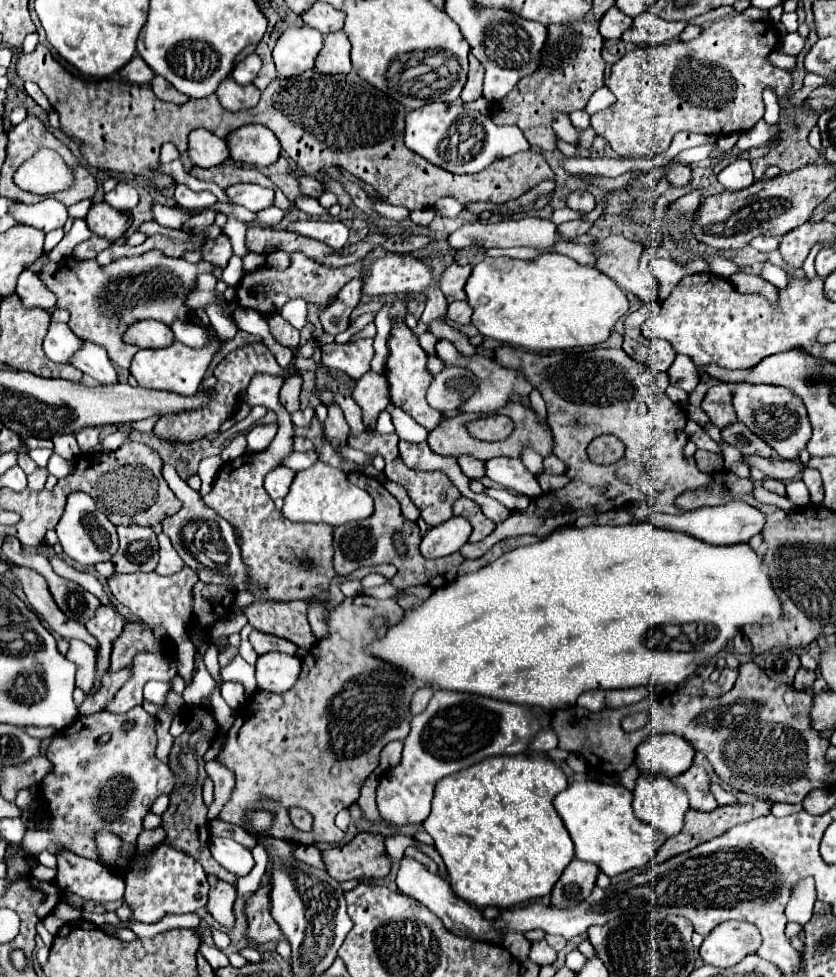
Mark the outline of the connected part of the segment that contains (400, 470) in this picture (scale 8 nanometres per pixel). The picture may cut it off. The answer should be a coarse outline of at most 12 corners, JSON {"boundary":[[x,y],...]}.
{"boundary":[[364,431],[354,449],[382,455],[386,479],[406,487],[420,517],[440,525],[460,491],[442,471],[406,467],[396,433]]}

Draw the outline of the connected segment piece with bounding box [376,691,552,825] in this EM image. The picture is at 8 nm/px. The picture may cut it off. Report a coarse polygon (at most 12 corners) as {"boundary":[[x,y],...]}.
{"boundary":[[436,691],[376,789],[418,825],[438,779],[518,755],[552,715]]}

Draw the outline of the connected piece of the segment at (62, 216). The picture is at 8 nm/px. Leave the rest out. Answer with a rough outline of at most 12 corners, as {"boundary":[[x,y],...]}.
{"boundary":[[48,197],[14,203],[8,213],[44,233],[64,227],[66,207]]}

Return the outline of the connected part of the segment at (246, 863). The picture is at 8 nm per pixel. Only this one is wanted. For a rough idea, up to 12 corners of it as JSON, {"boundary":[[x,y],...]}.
{"boundary":[[210,837],[212,857],[230,873],[252,871],[252,853],[234,839]]}

